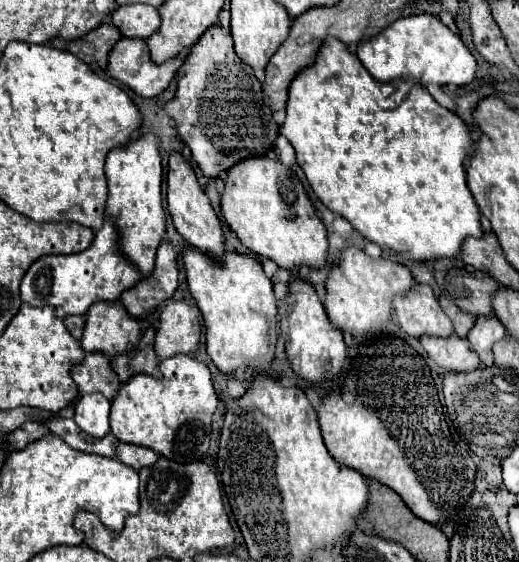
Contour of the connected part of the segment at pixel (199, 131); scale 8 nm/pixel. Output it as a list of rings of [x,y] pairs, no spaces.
[[[215,22],[199,38],[199,42],[191,46],[189,56],[177,72],[175,98],[165,104],[165,112],[175,120],[175,128],[181,140],[191,148],[195,162],[207,178],[225,176],[225,172],[243,158],[263,156],[265,148],[261,146],[273,146],[279,136],[279,126],[273,122],[273,114],[263,102],[261,82],[255,78],[253,70],[247,64],[243,64],[241,58],[235,54],[231,32],[223,28],[219,22]]]

